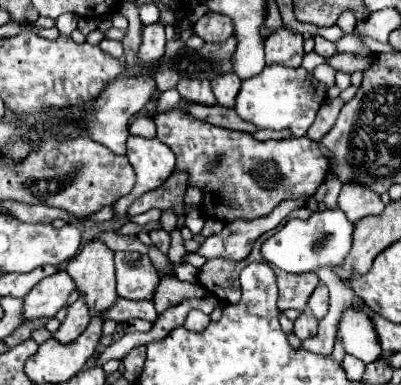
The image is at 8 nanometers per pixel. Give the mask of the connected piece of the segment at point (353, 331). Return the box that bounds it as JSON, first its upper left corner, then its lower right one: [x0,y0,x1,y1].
[337,303,383,363]

